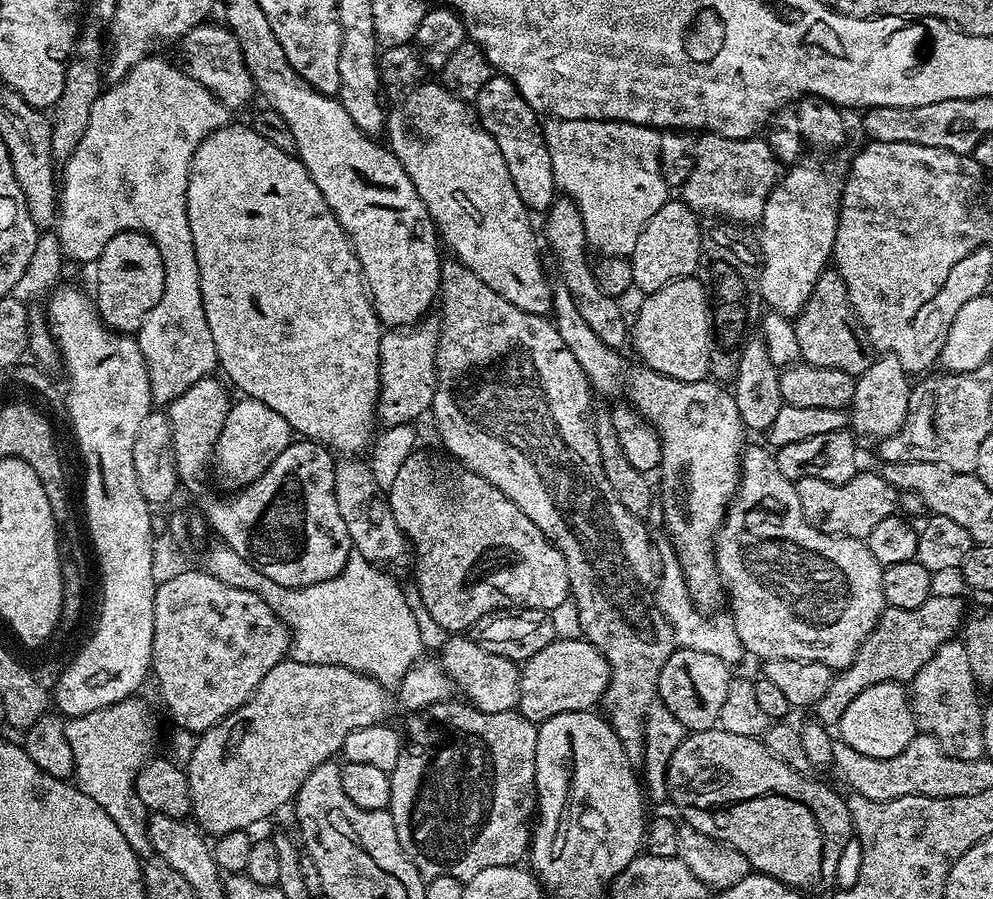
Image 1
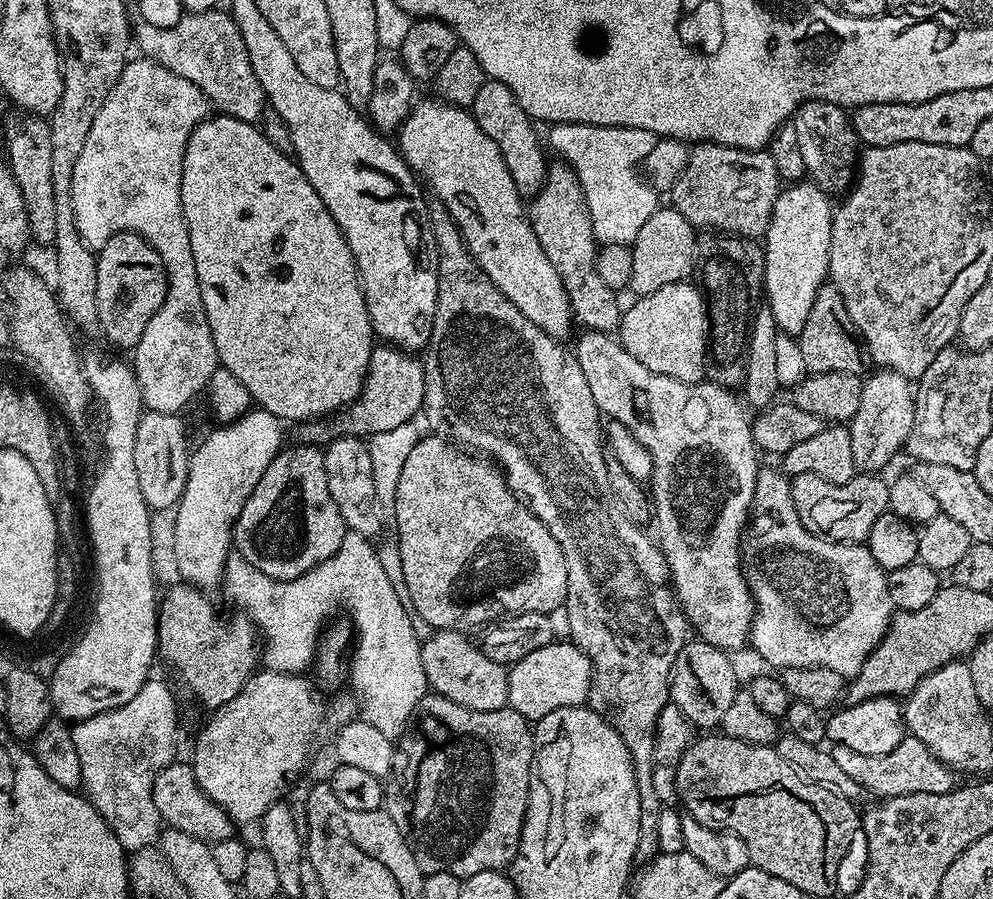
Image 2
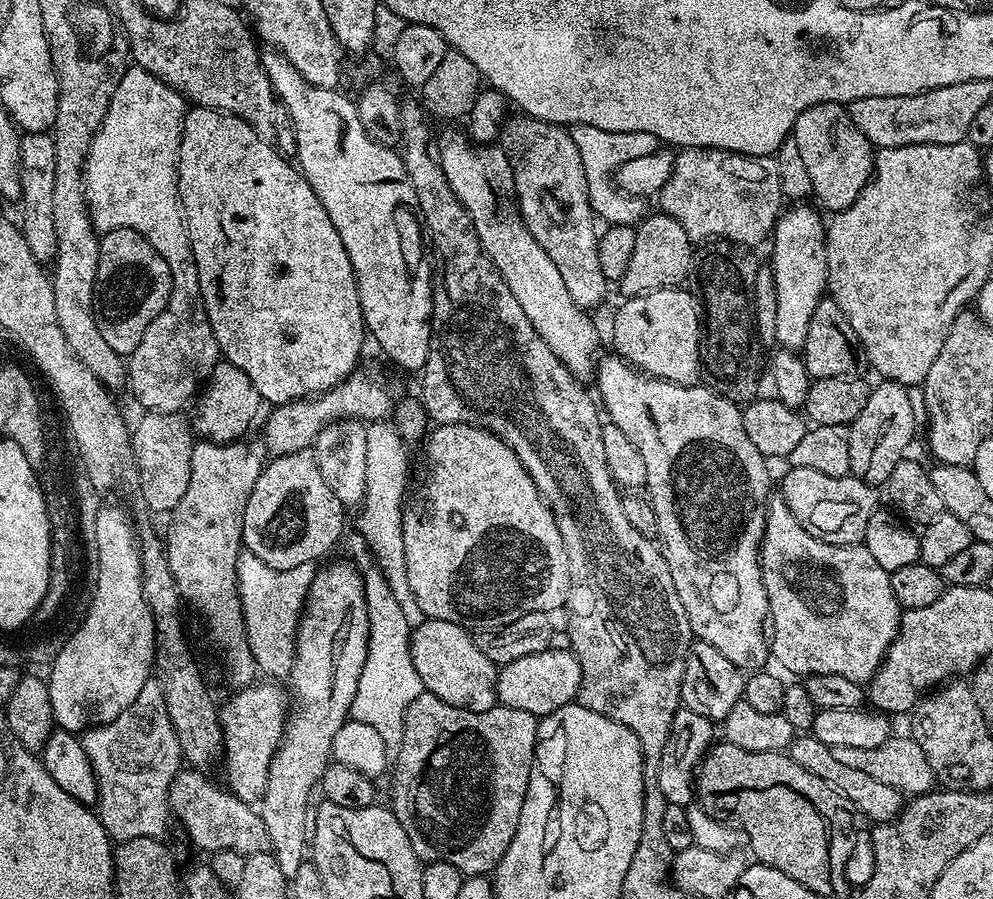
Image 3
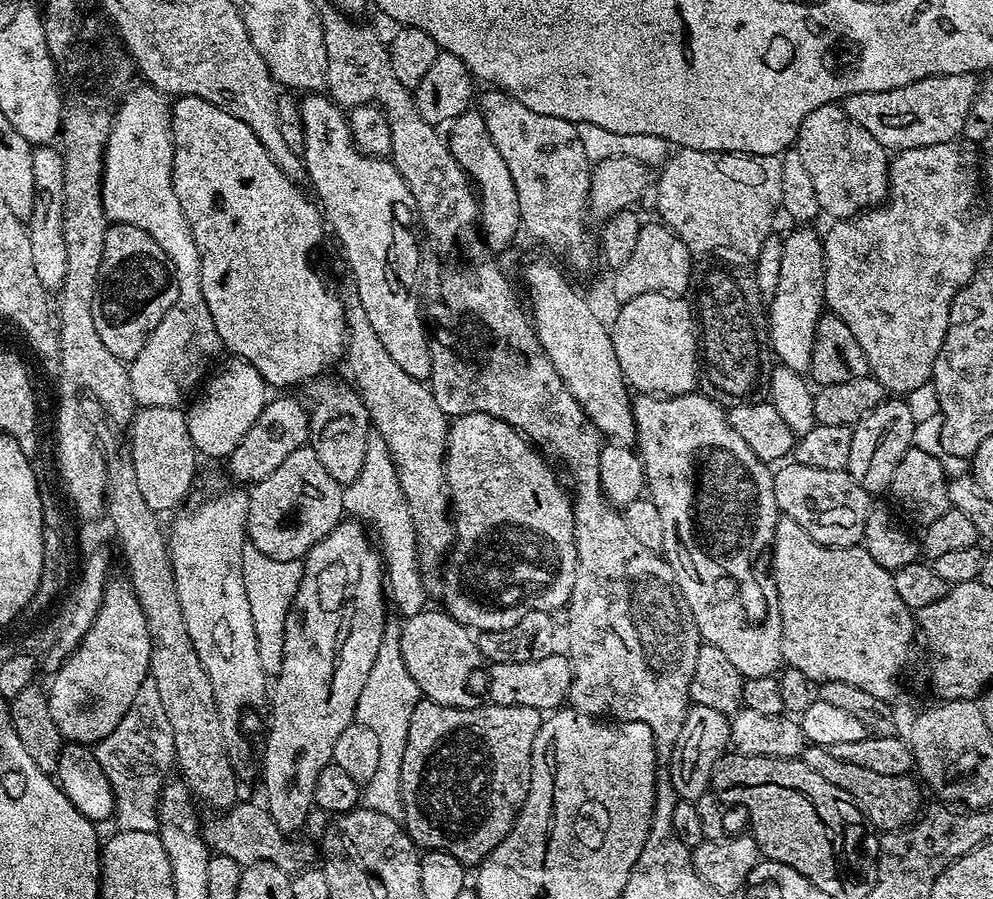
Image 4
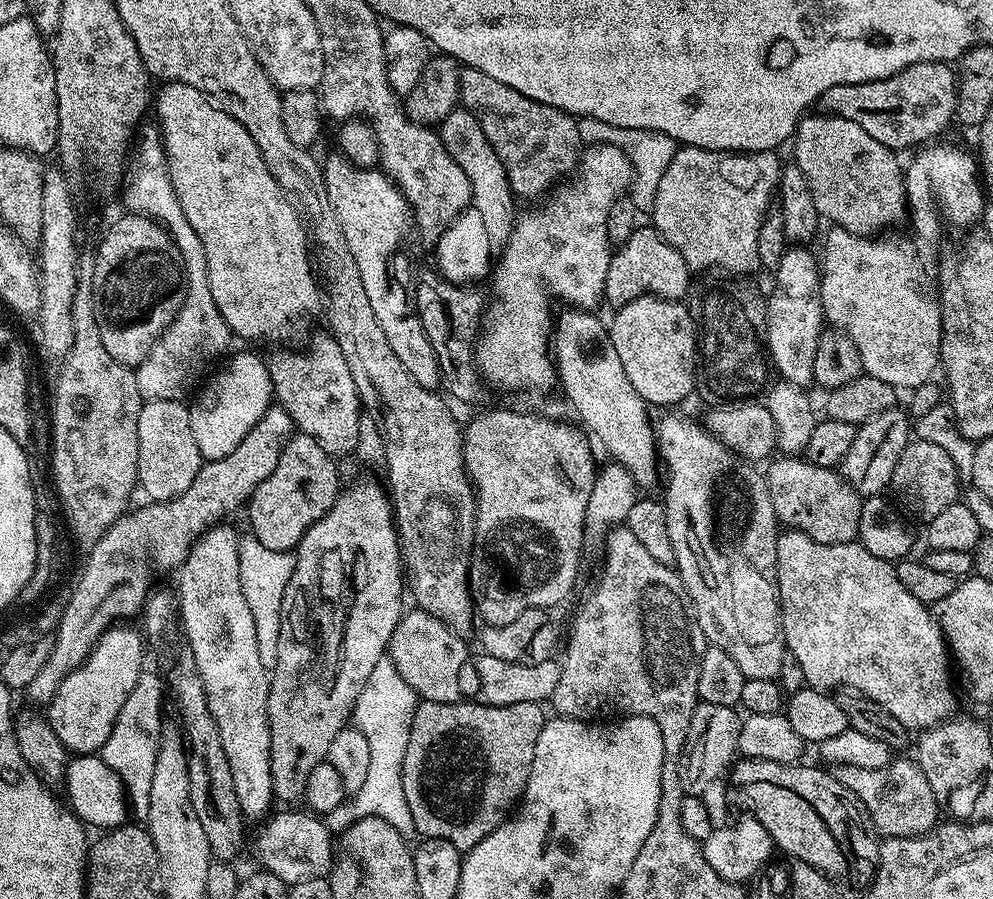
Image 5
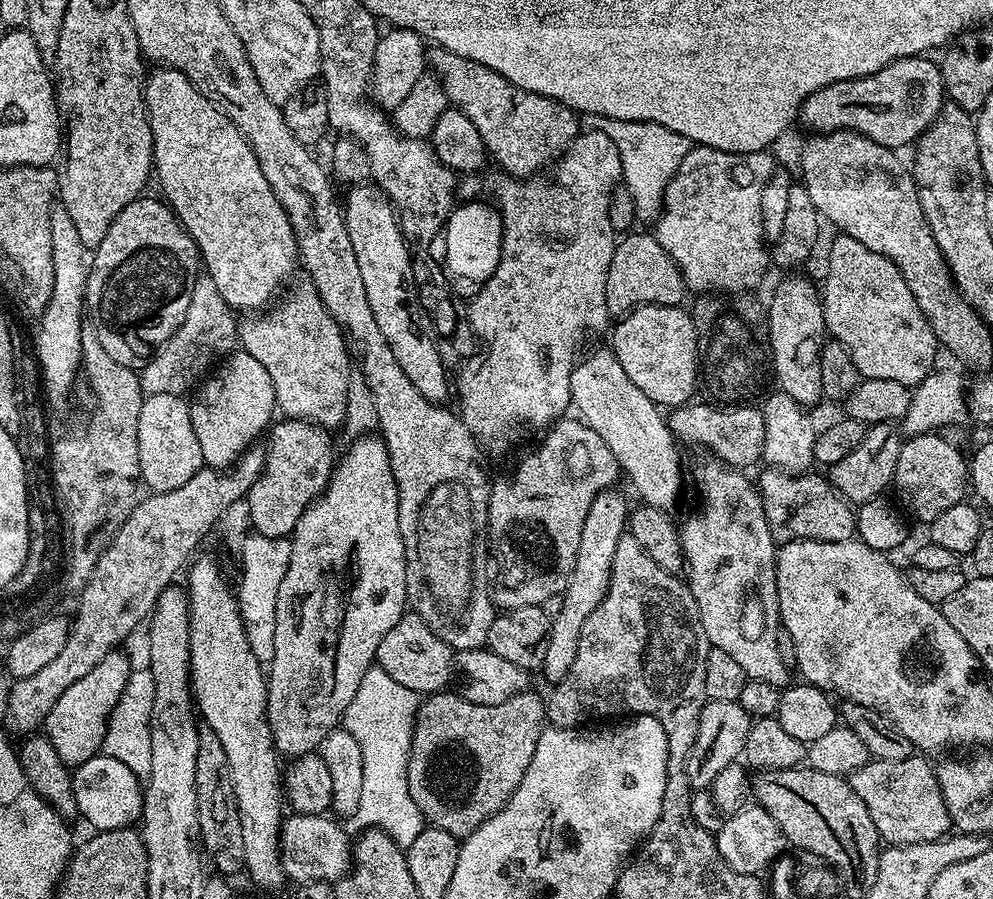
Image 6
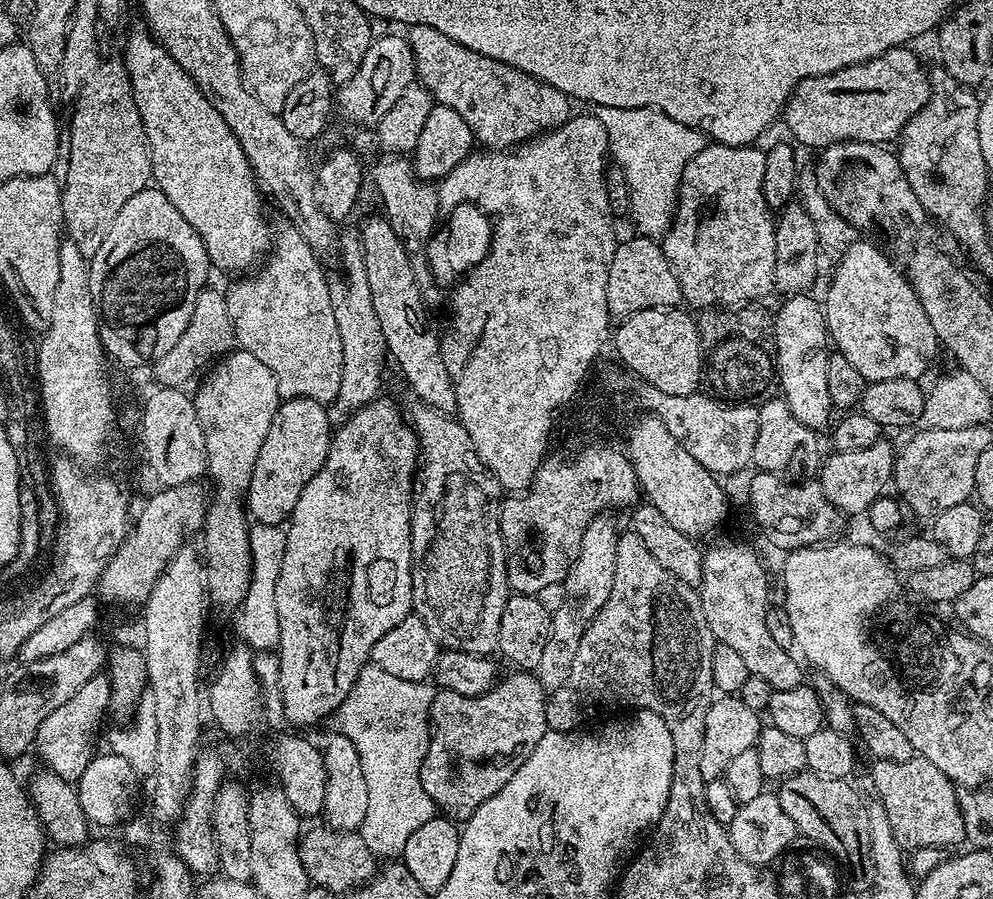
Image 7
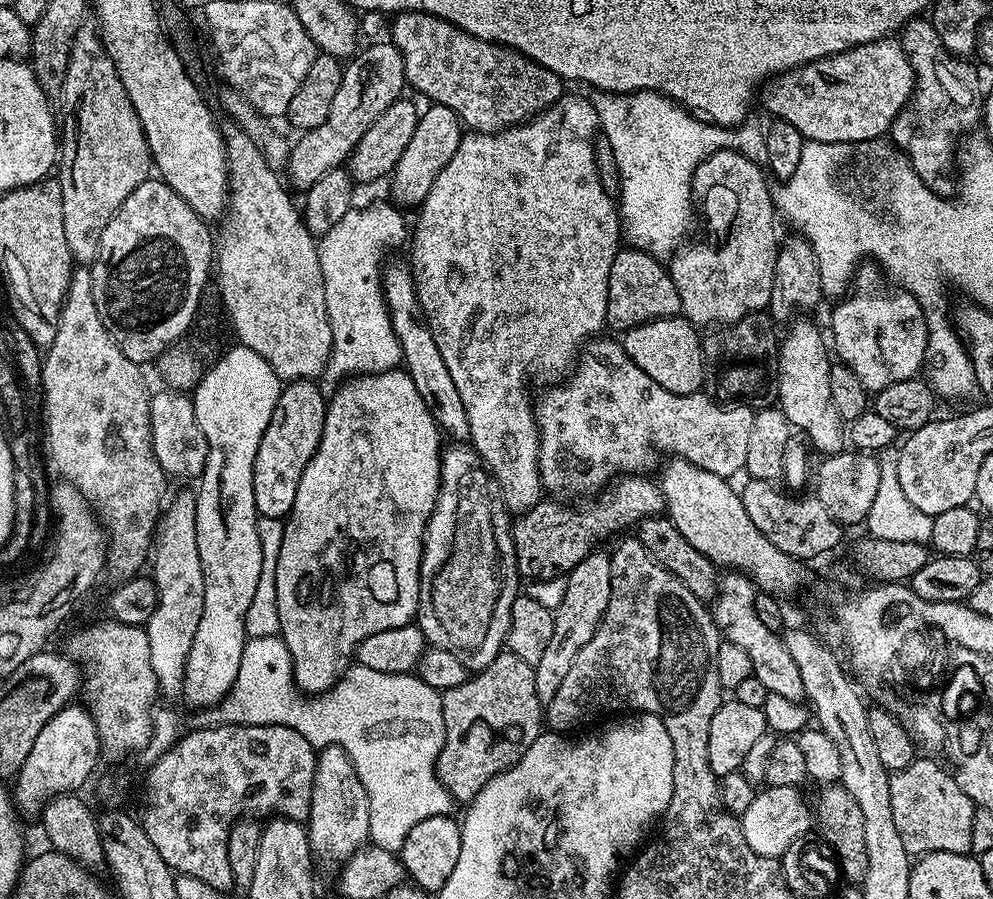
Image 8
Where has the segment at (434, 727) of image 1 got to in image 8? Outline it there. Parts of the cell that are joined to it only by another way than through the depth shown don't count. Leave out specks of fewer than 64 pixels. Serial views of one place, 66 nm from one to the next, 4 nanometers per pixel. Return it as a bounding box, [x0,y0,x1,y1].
[436,650,546,802]

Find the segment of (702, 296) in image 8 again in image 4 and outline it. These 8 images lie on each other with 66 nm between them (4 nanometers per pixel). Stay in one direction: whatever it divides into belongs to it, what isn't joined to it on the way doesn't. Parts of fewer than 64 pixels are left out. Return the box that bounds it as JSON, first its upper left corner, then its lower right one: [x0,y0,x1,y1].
[654,148,782,254]

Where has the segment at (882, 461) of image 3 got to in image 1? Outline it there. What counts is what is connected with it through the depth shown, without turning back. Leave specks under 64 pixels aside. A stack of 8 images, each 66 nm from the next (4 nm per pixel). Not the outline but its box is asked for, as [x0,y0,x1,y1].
[850,354,912,446]

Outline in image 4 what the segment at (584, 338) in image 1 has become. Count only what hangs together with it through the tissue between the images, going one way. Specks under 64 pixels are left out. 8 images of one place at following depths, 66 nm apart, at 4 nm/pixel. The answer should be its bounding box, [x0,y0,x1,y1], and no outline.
[632,391,782,678]

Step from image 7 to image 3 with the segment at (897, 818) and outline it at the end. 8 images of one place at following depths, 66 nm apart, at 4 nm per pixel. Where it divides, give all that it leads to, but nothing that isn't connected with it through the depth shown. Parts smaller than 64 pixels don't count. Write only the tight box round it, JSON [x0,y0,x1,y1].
[786,734,906,825]

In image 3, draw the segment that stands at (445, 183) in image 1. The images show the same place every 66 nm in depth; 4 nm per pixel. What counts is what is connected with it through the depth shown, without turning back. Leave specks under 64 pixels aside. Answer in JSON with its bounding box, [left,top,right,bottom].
[438,134,600,381]

